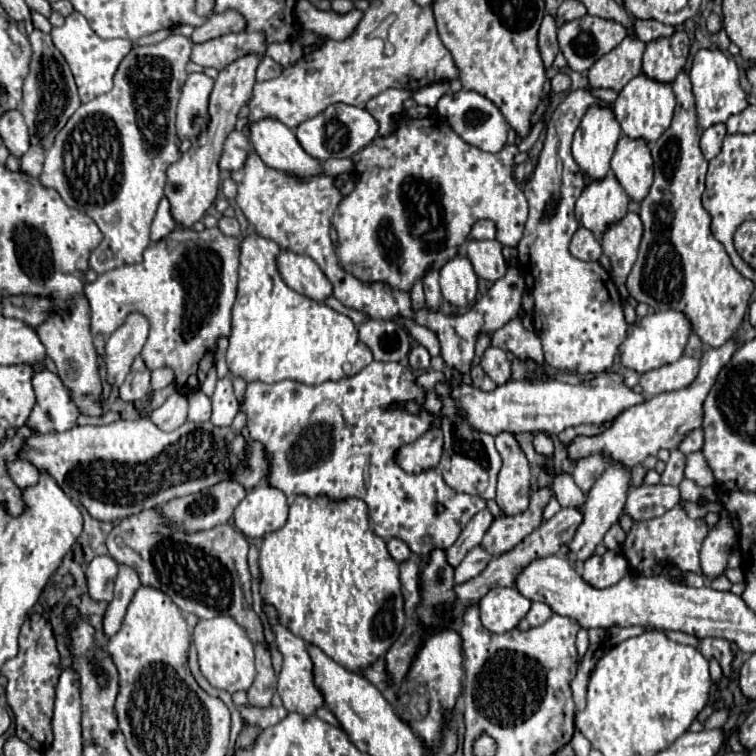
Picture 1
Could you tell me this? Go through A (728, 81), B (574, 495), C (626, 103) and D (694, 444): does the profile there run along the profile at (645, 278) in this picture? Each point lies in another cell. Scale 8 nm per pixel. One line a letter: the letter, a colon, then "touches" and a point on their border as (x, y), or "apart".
A: touches (694, 102)
B: apart
C: touches (672, 116)
D: apart

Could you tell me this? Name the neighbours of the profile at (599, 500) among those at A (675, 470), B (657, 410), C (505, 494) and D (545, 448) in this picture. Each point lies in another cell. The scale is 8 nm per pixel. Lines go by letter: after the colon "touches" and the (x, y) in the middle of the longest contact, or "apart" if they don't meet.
A: apart
B: touches (621, 463)
C: apart
D: apart

